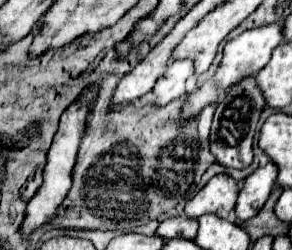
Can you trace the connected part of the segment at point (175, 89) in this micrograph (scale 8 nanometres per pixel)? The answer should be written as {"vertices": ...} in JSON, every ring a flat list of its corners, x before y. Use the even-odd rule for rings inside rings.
{"vertices":[[172,62,166,72,158,78,156,86,154,86,154,106,166,106,172,100,180,98,186,90,184,90,184,82,188,76,194,74,194,68,190,66,190,62]]}

